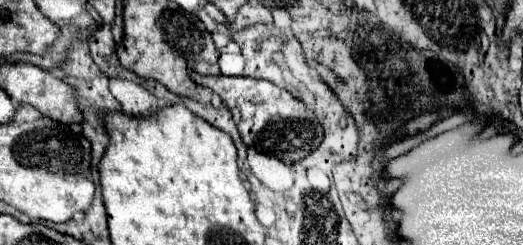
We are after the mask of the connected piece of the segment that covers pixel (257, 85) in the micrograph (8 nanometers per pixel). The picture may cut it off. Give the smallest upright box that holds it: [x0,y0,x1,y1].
[192,72,322,162]

